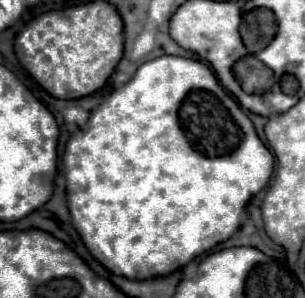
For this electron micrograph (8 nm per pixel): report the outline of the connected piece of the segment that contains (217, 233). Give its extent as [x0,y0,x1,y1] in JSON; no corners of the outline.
[62,55,274,279]

